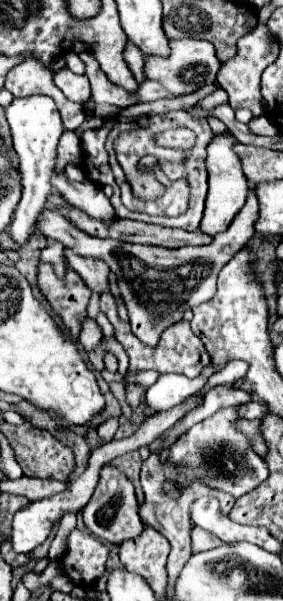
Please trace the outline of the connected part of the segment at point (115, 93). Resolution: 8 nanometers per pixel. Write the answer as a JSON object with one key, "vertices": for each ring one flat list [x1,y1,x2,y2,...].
{"vertices":[[90,49,80,51,80,59,86,65,86,77,92,87,92,101,94,103,110,103,110,105,118,105,118,107,134,105,134,101,130,101,132,99,130,93,126,93,124,89,120,89,108,81,108,77,100,69,100,65,96,63,96,57,92,55]]}

